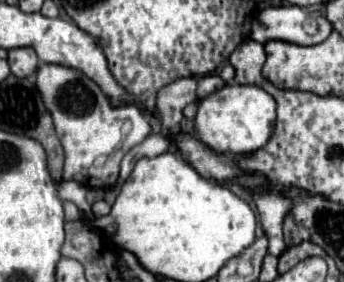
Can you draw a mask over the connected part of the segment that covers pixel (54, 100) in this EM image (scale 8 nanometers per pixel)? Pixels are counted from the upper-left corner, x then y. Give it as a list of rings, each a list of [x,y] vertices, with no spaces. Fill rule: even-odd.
[[[40,65],[36,71],[36,87],[52,115],[56,135],[66,153],[64,179],[74,179],[84,187],[114,187],[122,157],[150,135],[150,123],[144,113],[136,105],[124,105],[118,109],[110,107],[106,95],[92,79],[62,65]],[[106,155],[108,161],[98,167],[98,159]]]

